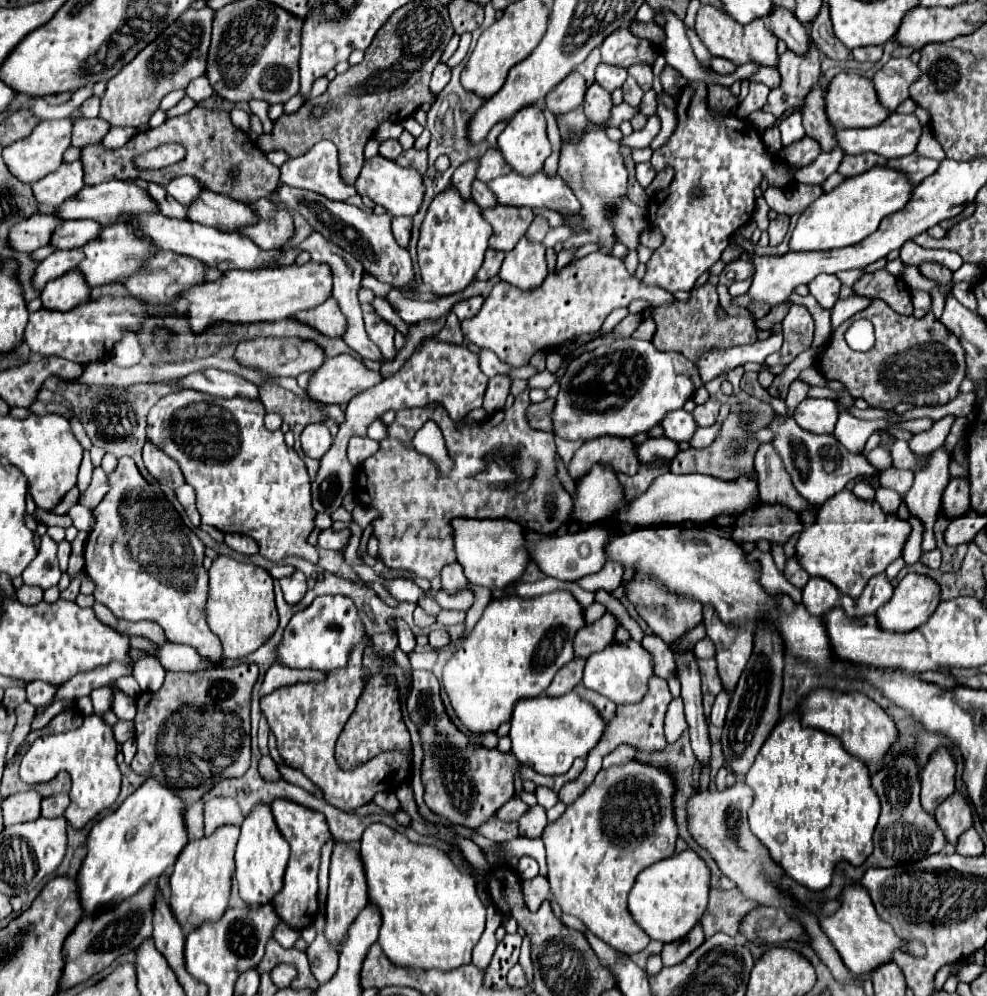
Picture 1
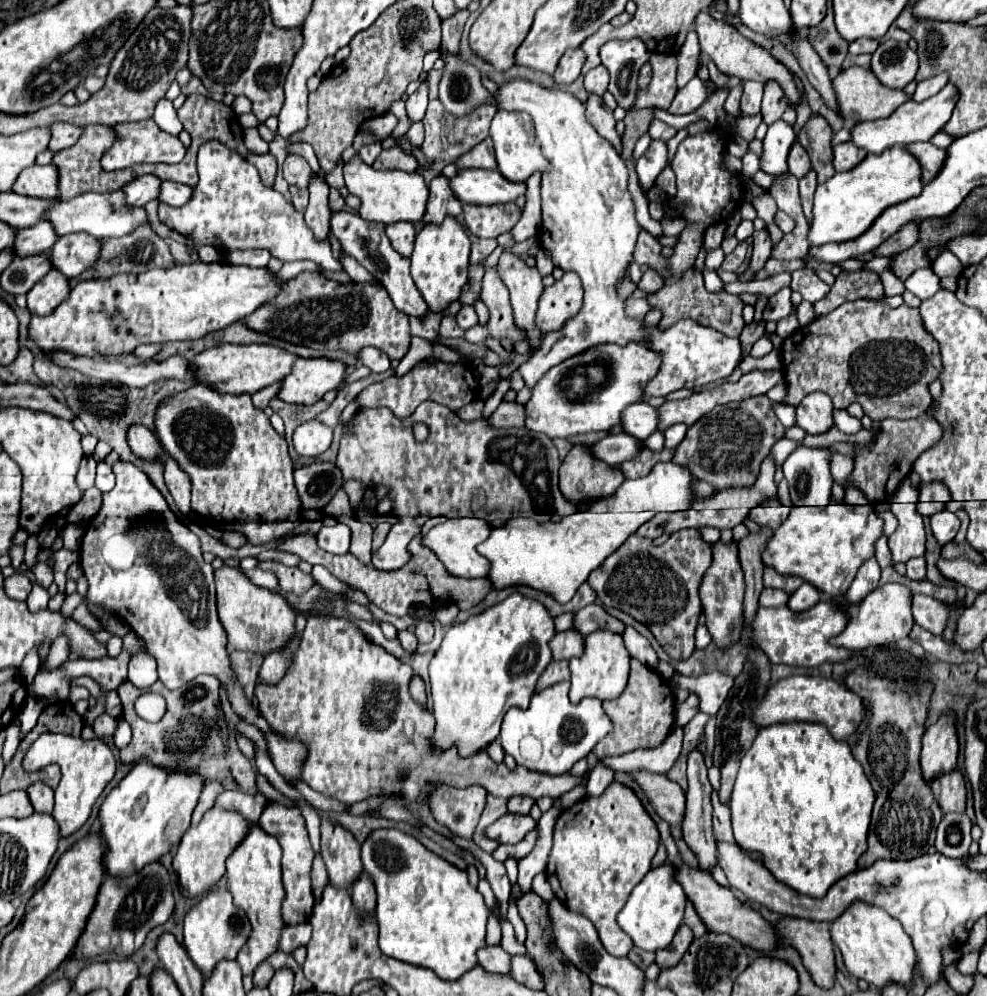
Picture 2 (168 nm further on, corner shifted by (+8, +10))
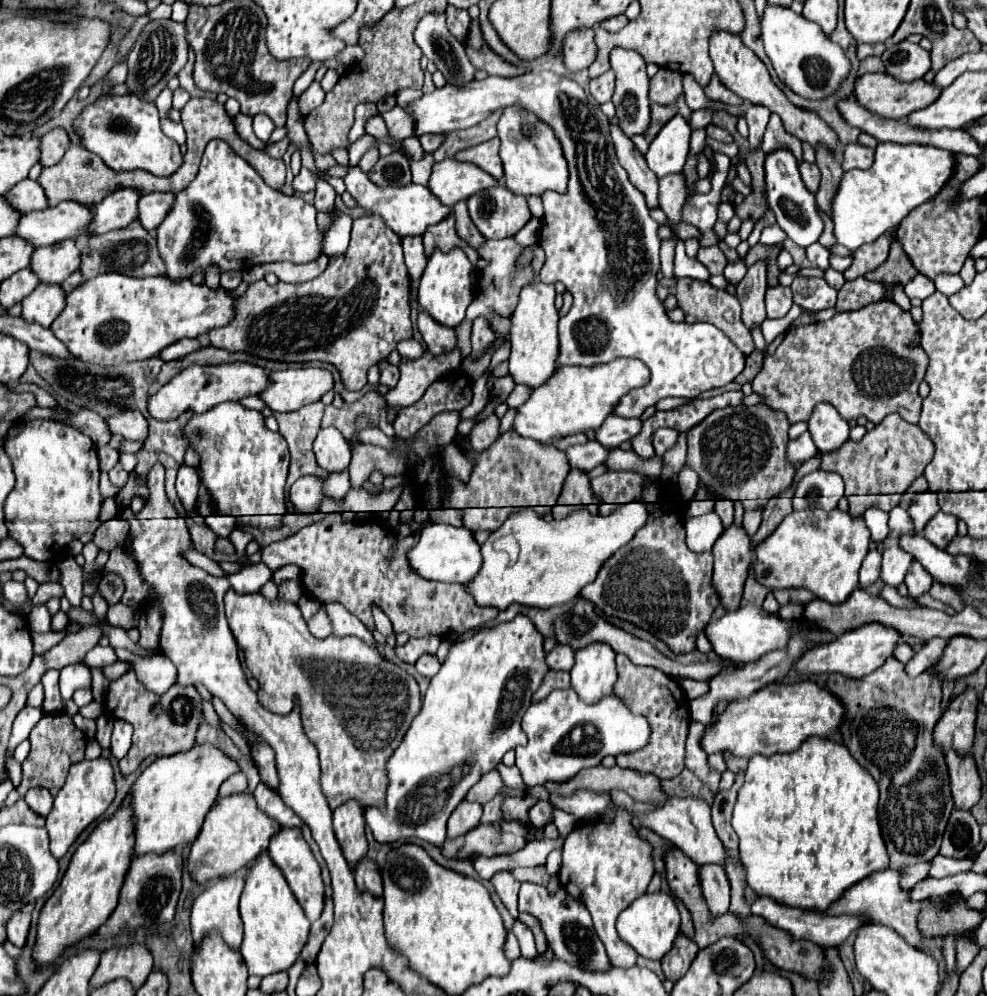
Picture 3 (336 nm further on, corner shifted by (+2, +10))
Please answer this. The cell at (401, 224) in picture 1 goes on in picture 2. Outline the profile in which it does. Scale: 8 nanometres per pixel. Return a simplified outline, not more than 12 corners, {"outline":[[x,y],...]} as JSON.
{"outline":[[410,222],[386,226],[392,246],[410,256],[414,248],[414,226]]}

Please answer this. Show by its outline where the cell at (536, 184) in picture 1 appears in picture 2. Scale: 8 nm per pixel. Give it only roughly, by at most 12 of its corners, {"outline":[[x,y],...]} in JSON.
{"outline":[[460,170],[454,196],[466,204],[506,204],[526,194],[498,170]]}

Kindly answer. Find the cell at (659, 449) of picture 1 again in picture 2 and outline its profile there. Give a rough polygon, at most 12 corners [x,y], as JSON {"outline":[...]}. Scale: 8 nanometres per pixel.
{"outline":[[610,434],[590,446],[594,456],[616,466],[644,448],[626,434]]}

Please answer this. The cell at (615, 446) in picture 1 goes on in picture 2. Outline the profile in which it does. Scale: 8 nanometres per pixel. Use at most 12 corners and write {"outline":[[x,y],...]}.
{"outline":[[574,444],[560,466],[560,490],[574,504],[612,496],[618,466]]}

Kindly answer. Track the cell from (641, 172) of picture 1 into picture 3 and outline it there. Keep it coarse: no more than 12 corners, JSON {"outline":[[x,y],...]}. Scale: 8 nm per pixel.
{"outline":[[676,114],[652,140],[646,162],[658,178],[682,172],[688,122]]}

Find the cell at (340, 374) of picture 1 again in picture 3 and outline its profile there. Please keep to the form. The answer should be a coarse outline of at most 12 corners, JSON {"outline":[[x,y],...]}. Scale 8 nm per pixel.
{"outline":[[288,368],[258,396],[272,412],[318,402],[334,380],[322,368]]}

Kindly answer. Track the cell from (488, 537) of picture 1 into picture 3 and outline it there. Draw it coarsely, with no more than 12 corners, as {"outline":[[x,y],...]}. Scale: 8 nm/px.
{"outline":[[432,524],[408,550],[424,580],[466,584],[480,570],[468,528]]}

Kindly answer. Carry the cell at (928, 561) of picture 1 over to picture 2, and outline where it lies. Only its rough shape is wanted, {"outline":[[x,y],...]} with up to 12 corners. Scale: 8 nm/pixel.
{"outline":[[910,558],[906,562],[906,576],[922,580],[926,576],[926,558]]}

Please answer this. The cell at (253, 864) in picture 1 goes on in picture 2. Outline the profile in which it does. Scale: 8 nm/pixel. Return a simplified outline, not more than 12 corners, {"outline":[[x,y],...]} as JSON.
{"outline":[[252,824],[226,860],[228,890],[252,922],[244,976],[276,948],[282,848]]}

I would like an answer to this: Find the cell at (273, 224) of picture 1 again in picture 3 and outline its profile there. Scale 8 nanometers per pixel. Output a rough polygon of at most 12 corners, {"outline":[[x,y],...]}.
{"outline":[[224,140],[158,226],[172,282],[320,256],[316,208]]}

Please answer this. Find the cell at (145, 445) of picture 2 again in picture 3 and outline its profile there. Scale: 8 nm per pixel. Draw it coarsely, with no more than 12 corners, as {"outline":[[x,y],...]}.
{"outline":[[124,410],[106,424],[126,440],[146,440],[148,422],[138,410]]}

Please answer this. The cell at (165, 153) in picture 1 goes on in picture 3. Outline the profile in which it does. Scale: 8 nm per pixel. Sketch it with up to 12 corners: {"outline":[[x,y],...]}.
{"outline":[[136,94],[98,98],[72,120],[114,172],[172,176],[180,146]]}

